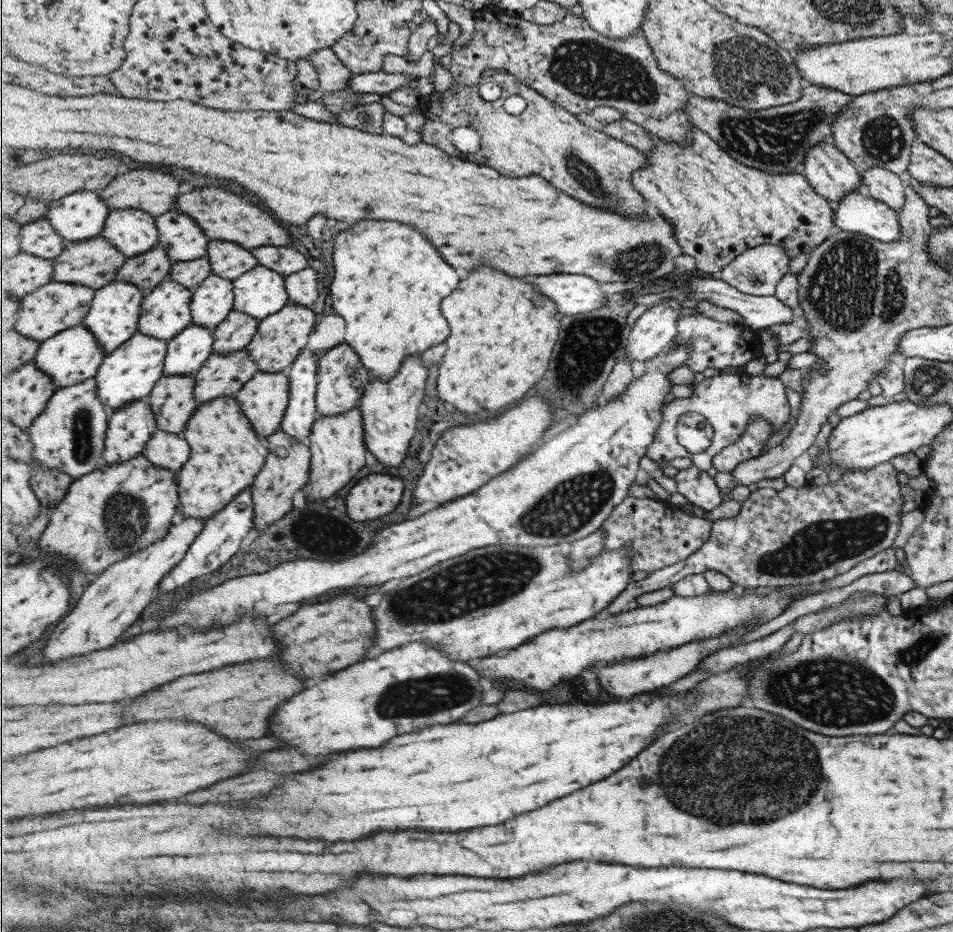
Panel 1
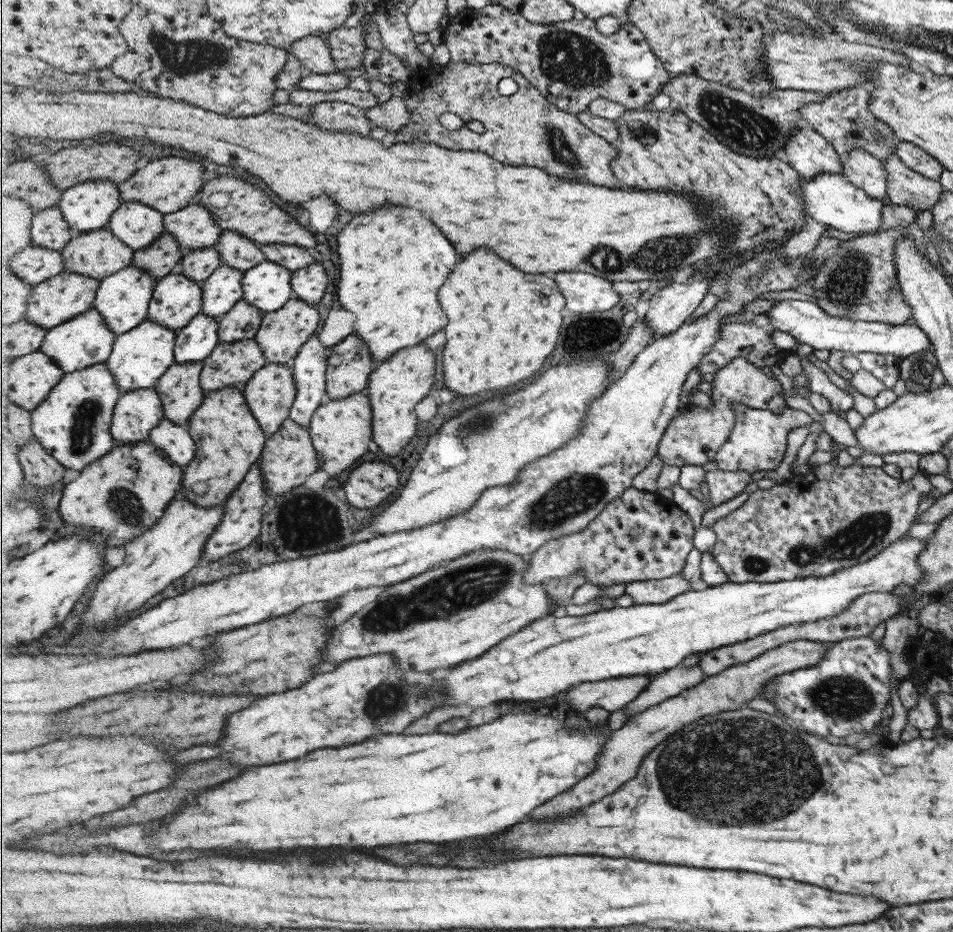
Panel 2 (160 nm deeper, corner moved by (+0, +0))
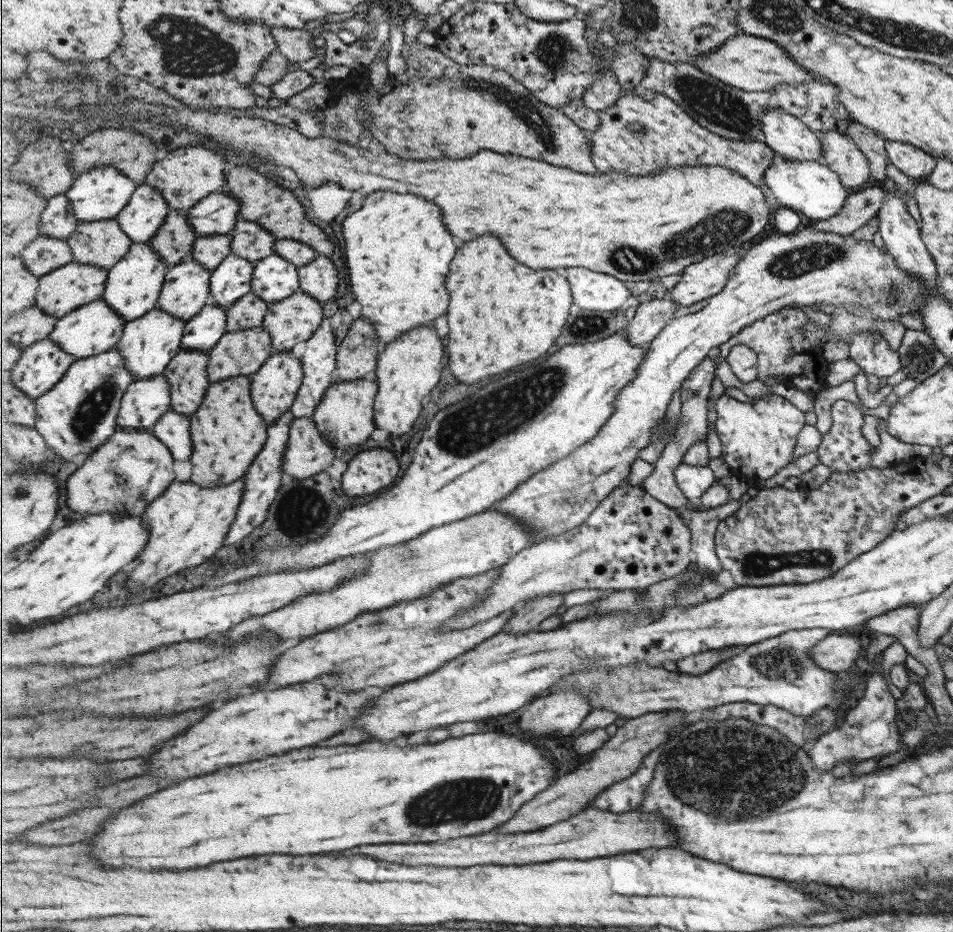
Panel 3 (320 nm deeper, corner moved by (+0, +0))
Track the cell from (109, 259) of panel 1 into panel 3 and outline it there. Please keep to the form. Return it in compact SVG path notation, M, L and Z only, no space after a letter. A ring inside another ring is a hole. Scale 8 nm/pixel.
M118 217L84 222L68 238L74 260L111 270L135 242L123 230Z

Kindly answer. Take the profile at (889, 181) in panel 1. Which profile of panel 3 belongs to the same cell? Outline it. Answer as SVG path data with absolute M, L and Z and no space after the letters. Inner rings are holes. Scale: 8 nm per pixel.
M834 130L817 132L822 145L822 162L839 177L844 188L863 190L871 181L867 160L850 139Z

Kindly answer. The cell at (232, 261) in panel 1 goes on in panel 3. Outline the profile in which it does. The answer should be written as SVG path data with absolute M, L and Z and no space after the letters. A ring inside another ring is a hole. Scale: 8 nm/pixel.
M239 220L232 232L234 244L233 253L257 263L276 253L278 239L264 226L248 220Z

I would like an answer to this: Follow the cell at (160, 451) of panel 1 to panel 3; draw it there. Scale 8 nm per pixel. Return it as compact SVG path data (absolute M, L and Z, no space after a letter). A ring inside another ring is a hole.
M175 411L167 412L158 424L152 426L150 432L164 442L174 455L174 459L189 461L192 458L193 438L189 416Z

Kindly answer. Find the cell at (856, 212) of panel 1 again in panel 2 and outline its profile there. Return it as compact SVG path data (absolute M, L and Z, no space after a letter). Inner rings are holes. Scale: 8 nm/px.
M821 173L816 177L803 180L799 186L802 208L807 217L841 232L873 233L878 226L885 224L881 216L883 201L867 196L863 190L853 187L841 174Z

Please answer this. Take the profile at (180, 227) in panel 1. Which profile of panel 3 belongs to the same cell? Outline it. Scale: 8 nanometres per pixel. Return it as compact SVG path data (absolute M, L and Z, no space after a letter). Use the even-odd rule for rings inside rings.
M217 192L203 198L187 211L196 233L201 235L229 234L241 220L242 202L229 193Z

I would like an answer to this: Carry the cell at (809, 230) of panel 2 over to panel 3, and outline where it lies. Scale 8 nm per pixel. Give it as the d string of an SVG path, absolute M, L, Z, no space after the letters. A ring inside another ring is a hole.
M871 187L861 190L852 190L844 200L840 211L837 211L833 216L830 216L829 221L814 221L812 227L818 231L831 231L840 235L851 235L854 230L867 223L874 214L880 209L884 197L883 188Z

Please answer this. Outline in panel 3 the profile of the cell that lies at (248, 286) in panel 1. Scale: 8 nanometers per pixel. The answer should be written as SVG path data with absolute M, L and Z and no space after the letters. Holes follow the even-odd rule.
M272 254L255 265L252 290L269 304L301 290L299 267L283 255Z

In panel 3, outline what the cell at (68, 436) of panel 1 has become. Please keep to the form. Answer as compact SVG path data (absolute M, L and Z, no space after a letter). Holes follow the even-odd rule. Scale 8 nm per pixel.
M117 346L110 351L78 359L70 366L66 376L54 389L35 401L36 429L45 437L47 445L55 454L72 462L73 460L80 461L83 457L92 455L95 450L99 450L99 446L107 444L111 436L115 434L123 398L131 384L136 382L135 375L130 371L126 362L127 359Z

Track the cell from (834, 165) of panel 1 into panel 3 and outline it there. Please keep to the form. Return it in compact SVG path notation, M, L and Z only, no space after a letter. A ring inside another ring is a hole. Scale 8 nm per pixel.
M773 105L762 112L760 122L763 140L775 154L790 161L820 162L821 140L806 123Z

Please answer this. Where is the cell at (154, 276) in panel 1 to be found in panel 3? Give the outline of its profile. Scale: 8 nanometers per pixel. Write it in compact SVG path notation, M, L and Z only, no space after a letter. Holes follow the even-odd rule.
M173 209L151 244L168 262L169 267L173 267L183 263L187 254L192 254L198 237L187 211Z

